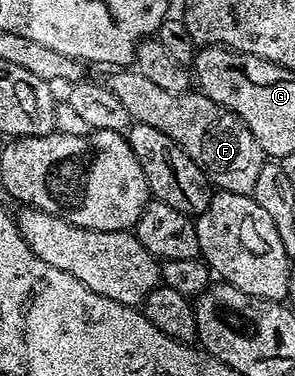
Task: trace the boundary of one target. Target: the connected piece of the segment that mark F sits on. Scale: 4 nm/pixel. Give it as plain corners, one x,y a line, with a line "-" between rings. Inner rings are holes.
116,71
120,72
107,79
106,85
122,102
135,123
154,126
154,130
162,130
166,138
174,138
174,142
178,142
178,146
186,150
189,158
208,175
209,181
219,191
252,195
266,157
262,146
258,146
258,138
250,134
246,122
242,122
238,114
226,110
226,106
218,106
218,102
199,90
162,90
140,72

